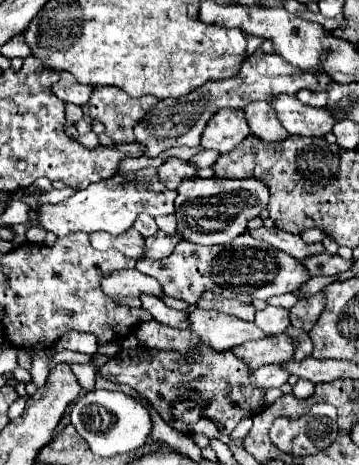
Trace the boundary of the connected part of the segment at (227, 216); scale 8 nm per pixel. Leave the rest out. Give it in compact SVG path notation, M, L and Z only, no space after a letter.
M192 179L184 181L178 189L176 197L176 233L166 235L158 231L154 237L146 239L146 257L150 259L166 259L178 241L190 241L198 245L226 245L238 235L246 233L246 225L250 219L258 217L268 205L268 189L262 181L248 179Z

